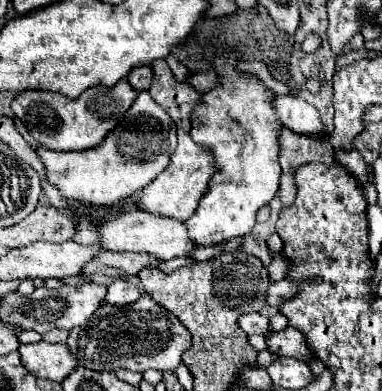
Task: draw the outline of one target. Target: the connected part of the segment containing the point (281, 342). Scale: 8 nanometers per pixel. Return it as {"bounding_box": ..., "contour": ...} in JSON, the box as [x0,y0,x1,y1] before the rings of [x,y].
{"bounding_box":[268,327,314,363],"contour":[[[286,327],[278,333],[274,333],[272,337],[268,337],[268,349],[276,355],[296,357],[298,361],[306,361],[306,363],[310,359],[314,359],[314,353],[306,343],[304,333],[296,331],[294,327]]]}

